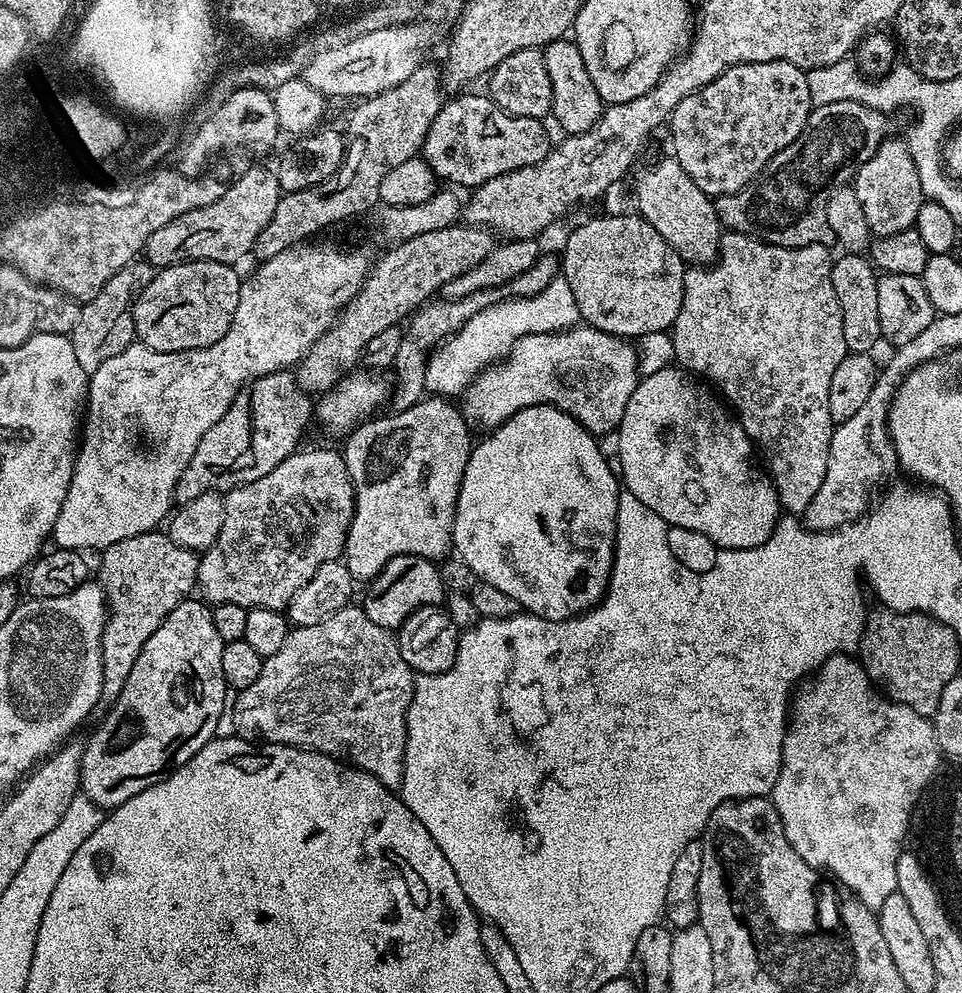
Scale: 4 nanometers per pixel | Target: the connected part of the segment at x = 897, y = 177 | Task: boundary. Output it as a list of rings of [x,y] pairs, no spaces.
[[[904,138],[884,140],[882,146],[878,146],[874,158],[870,158],[856,171],[854,187],[858,202],[862,202],[866,222],[870,222],[873,237],[898,234],[898,230],[913,227],[918,218],[918,206],[925,202],[922,182],[918,182],[918,166],[914,166],[910,146]]]

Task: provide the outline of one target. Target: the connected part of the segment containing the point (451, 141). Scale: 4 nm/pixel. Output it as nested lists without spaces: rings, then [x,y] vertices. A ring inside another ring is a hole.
[[[468,94],[457,95],[457,100],[449,99],[442,105],[434,122],[430,122],[430,130],[424,139],[422,159],[430,166],[437,181],[449,180],[452,183],[449,185],[475,190],[490,178],[498,178],[498,174],[534,166],[542,162],[542,158],[546,158],[546,154],[550,151],[550,143],[548,144],[548,132],[543,128],[545,125],[541,121],[525,116],[511,116],[509,112],[503,112],[487,95],[464,95]]]

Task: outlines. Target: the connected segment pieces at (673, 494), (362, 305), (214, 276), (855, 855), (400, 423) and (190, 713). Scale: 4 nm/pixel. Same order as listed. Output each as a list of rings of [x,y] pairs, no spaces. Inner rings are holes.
[[[679,366],[658,370],[637,383],[634,394],[630,394],[630,402],[626,402],[626,414],[622,414],[622,422],[614,436],[616,448],[620,451],[619,479],[623,487],[642,502],[642,506],[650,506],[650,510],[654,510],[665,524],[673,528],[686,526],[686,530],[698,530],[698,534],[706,534],[717,549],[762,546],[782,518],[780,499],[772,477],[759,463],[756,465],[752,461],[754,445],[744,427],[734,422],[725,405],[707,390],[695,375]]]
[[[457,222],[449,228],[430,230],[430,234],[418,234],[418,238],[401,240],[395,246],[389,247],[392,249],[377,264],[375,261],[371,265],[364,285],[358,290],[356,297],[345,308],[340,309],[335,322],[316,339],[314,346],[310,346],[308,353],[295,365],[294,375],[298,386],[302,386],[302,390],[309,394],[323,394],[335,388],[339,380],[343,380],[361,363],[366,345],[374,337],[382,334],[382,330],[397,327],[401,322],[407,321],[417,308],[421,308],[443,290],[446,282],[474,270],[474,266],[482,263],[497,244],[498,240],[492,229],[481,228],[479,224]]]
[[[187,260],[169,268],[159,269],[155,278],[141,290],[139,296],[137,296],[131,306],[134,326],[136,327],[136,340],[139,343],[145,344],[147,348],[152,348],[155,352],[185,352],[186,350],[194,350],[195,348],[214,346],[214,342],[218,342],[218,338],[222,338],[226,334],[226,330],[230,330],[230,322],[234,322],[234,310],[238,310],[238,294],[240,293],[242,276],[241,273],[236,273],[236,270],[231,264],[223,264],[222,262],[214,262],[213,260]]]
[[[837,654],[830,657],[824,665],[816,669],[814,678],[809,679],[795,693],[790,704],[790,719],[788,730],[784,733],[780,773],[774,782],[774,790],[770,794],[772,805],[778,810],[778,818],[782,818],[782,830],[786,830],[786,842],[794,846],[802,862],[806,862],[821,873],[829,872],[834,879],[841,880],[848,887],[847,891],[857,896],[868,908],[879,910],[882,902],[886,902],[886,898],[890,898],[890,894],[896,891],[896,863],[902,851],[900,843],[909,835],[909,827],[914,820],[917,804],[920,803],[929,785],[933,783],[941,767],[940,760],[942,761],[942,753],[936,737],[936,725],[929,717],[910,710],[910,706],[889,700],[872,683],[864,667],[860,665],[859,659],[848,654]]]
[[[432,394],[423,400],[419,400],[417,404],[410,406],[406,410],[392,412],[387,415],[388,416],[377,415],[375,418],[365,420],[363,424],[358,425],[357,428],[353,428],[352,431],[348,433],[346,439],[343,441],[343,444],[345,444],[342,445],[344,461],[348,467],[348,473],[352,479],[354,494],[356,495],[356,509],[352,515],[352,521],[350,522],[350,530],[346,538],[346,546],[344,547],[342,559],[344,565],[350,570],[353,581],[356,582],[360,582],[360,580],[361,582],[373,580],[382,570],[382,566],[386,566],[386,562],[390,562],[390,558],[394,558],[395,556],[414,554],[415,556],[421,556],[433,562],[440,562],[453,551],[452,519],[456,516],[456,499],[460,493],[460,487],[462,486],[466,462],[470,458],[474,447],[474,439],[472,440],[473,433],[470,431],[467,422],[464,421],[464,415],[460,413],[459,407],[457,407],[451,399]]]
[[[189,598],[178,606],[174,606],[174,610],[170,610],[170,614],[166,614],[166,622],[162,622],[162,626],[158,626],[158,630],[154,630],[154,634],[150,634],[146,646],[142,646],[142,654],[138,654],[138,662],[134,662],[134,670],[130,670],[130,678],[126,678],[126,686],[122,686],[122,694],[118,694],[118,698],[105,711],[108,713],[105,714],[104,721],[93,730],[92,737],[84,744],[84,753],[80,763],[80,792],[83,795],[93,800],[102,810],[117,808],[122,802],[134,798],[134,794],[142,794],[142,790],[146,790],[146,786],[154,786],[165,776],[171,774],[174,769],[182,767],[190,758],[194,758],[194,754],[198,754],[198,750],[202,750],[202,746],[206,746],[209,740],[216,736],[218,720],[222,717],[222,712],[226,707],[224,699],[230,695],[228,683],[222,678],[224,646],[224,640],[218,638],[218,630],[214,630],[212,608],[207,603],[196,598]]]

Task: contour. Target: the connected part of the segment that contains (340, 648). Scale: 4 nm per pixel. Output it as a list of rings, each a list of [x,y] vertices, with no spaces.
[[[349,606],[338,610],[326,622],[318,626],[306,626],[305,628],[293,627],[289,631],[286,643],[278,649],[278,654],[267,657],[262,666],[262,674],[246,690],[242,690],[235,697],[236,704],[231,705],[231,710],[237,729],[244,734],[257,732],[263,739],[270,744],[289,744],[292,748],[305,748],[311,752],[321,752],[327,756],[332,756],[338,761],[347,762],[364,772],[369,772],[382,786],[396,790],[399,789],[402,778],[404,777],[404,751],[406,750],[406,718],[408,717],[408,707],[412,701],[412,686],[414,683],[414,673],[411,666],[402,658],[399,639],[394,635],[393,629],[377,626],[366,618],[363,607]]]

